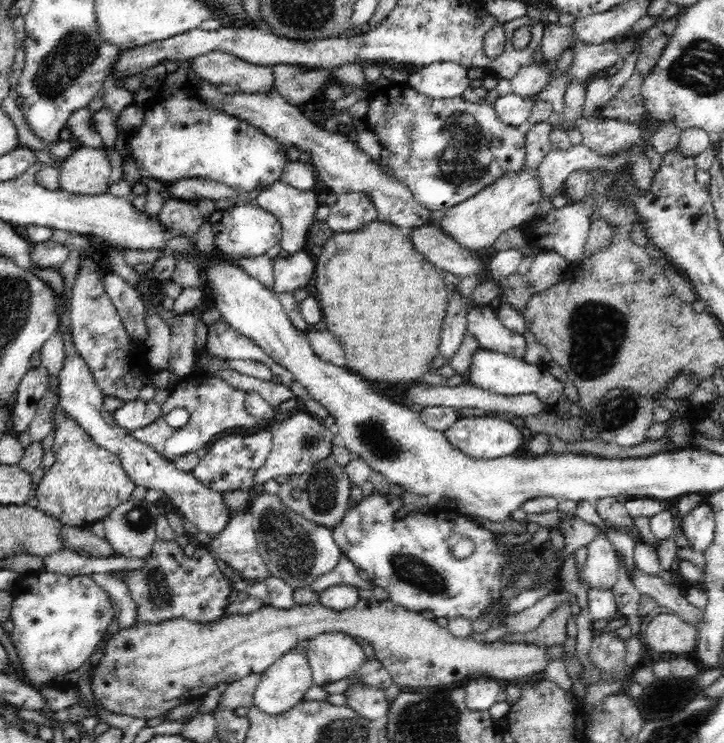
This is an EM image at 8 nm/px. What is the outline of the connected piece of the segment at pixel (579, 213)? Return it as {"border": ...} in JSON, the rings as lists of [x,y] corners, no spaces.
{"border":[[[586,198],[584,202],[568,202],[562,208],[552,207],[545,215],[535,216],[523,230],[523,234],[530,245],[538,245],[540,251],[557,252],[566,259],[568,264],[574,263],[586,248],[590,216],[594,211],[594,199]]]}

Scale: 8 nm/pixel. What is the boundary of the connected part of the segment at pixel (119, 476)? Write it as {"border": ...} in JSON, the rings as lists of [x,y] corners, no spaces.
{"border":[[[60,407],[54,414],[54,464],[39,482],[34,505],[66,526],[87,527],[103,521],[120,504],[130,499],[137,484],[130,480],[120,457],[99,447],[92,437]]]}

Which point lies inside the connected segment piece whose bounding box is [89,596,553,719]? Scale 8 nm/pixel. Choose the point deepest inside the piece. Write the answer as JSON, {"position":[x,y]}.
{"position":[149,668]}

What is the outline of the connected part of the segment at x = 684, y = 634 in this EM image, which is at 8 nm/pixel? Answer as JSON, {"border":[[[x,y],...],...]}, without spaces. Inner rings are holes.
{"border":[[[660,613],[645,628],[644,647],[656,653],[688,654],[695,652],[698,625],[690,625],[678,615]]]}

